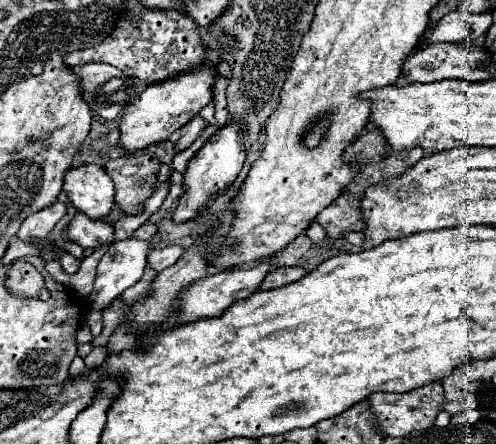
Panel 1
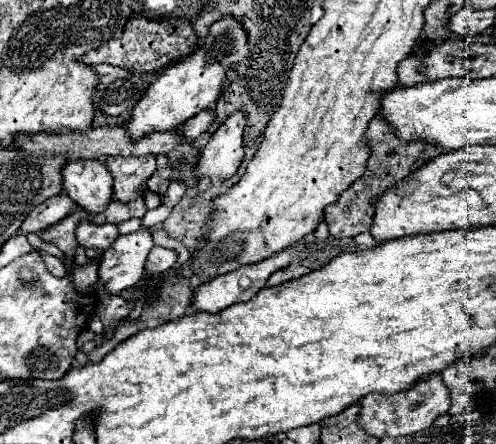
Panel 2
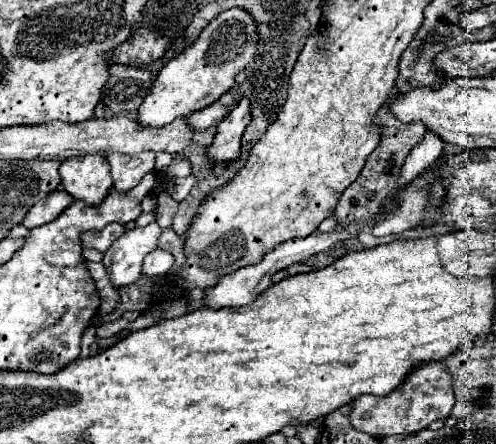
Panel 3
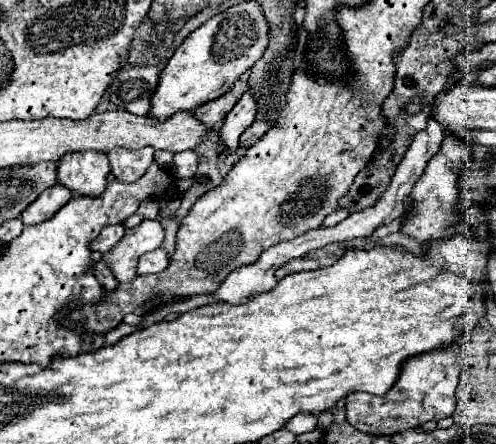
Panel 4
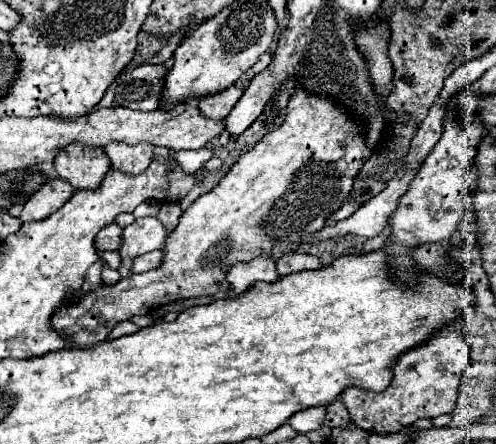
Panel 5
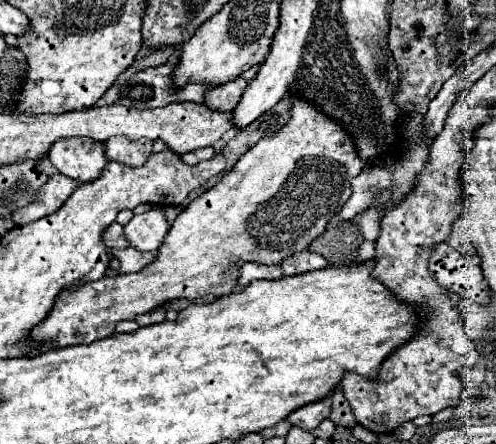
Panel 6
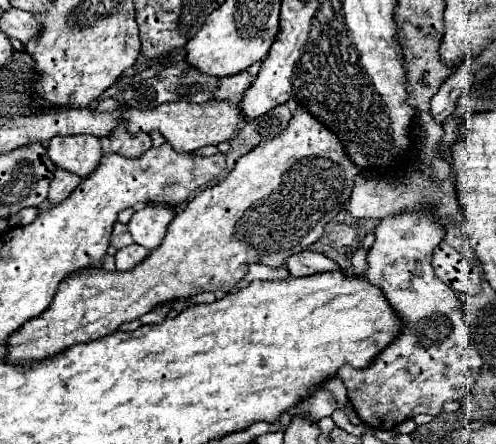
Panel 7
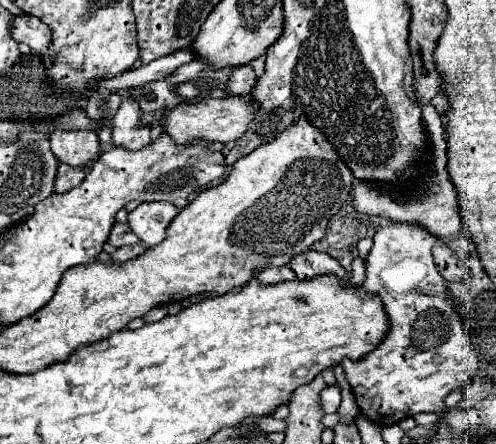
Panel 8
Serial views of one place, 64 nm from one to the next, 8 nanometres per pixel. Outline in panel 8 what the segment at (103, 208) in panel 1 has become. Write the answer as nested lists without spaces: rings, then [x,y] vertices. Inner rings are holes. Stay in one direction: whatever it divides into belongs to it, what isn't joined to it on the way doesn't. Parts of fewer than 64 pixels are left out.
[[[56,130],[50,134],[50,148],[60,162],[72,168],[86,168],[100,156],[100,140],[94,132],[88,130]]]

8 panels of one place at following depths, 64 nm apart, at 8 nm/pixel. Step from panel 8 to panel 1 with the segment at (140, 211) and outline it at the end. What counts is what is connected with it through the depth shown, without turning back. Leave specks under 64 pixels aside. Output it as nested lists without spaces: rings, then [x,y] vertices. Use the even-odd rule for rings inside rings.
[[[128,238],[108,248],[96,268],[94,280],[94,310],[106,310],[120,294],[134,286],[146,268],[146,254],[150,244]]]

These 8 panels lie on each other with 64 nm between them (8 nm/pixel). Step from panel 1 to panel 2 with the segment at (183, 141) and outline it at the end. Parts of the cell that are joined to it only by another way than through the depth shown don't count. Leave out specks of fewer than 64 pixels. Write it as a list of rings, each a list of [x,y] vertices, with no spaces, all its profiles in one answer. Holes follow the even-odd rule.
[[[202,110],[200,114],[196,114],[194,118],[190,118],[188,122],[184,122],[182,126],[182,134],[186,142],[196,140],[202,132],[206,132],[210,128],[210,124],[216,120],[216,114],[212,110]]]

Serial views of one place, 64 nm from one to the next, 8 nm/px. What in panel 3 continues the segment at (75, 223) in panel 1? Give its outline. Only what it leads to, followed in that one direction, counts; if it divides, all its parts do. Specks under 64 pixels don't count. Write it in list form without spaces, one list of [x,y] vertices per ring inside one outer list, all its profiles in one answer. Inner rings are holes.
[[[108,224],[100,232],[84,232],[80,236],[80,240],[82,240],[84,248],[96,248],[100,252],[106,252],[106,248],[110,248],[112,242],[116,238],[120,238],[122,234],[124,234],[124,226],[120,226],[120,224]]]

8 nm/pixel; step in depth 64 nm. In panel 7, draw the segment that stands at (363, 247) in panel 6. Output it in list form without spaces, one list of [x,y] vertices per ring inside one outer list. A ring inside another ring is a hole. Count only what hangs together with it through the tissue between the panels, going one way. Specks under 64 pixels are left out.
[[[360,246],[360,248],[356,250],[356,254],[352,256],[352,266],[354,266],[354,274],[364,274],[364,272],[366,272],[366,268],[368,268],[366,256],[368,256],[368,250]]]

